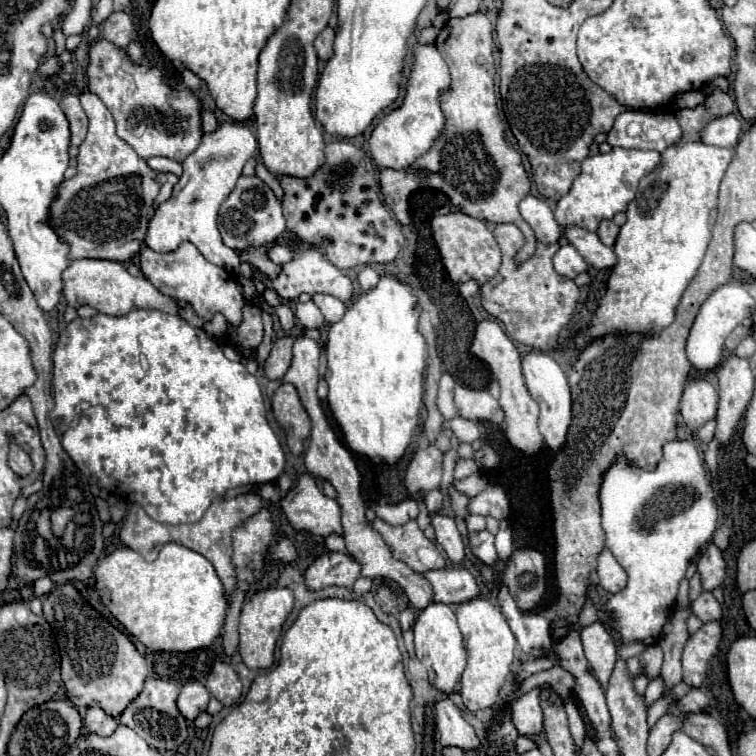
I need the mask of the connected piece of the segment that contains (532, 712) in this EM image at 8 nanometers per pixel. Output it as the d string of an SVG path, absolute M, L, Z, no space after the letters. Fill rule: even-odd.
M551 685L535 687L533 691L521 695L513 703L513 723L521 735L533 737L543 729L543 709L541 709L541 691L549 691L551 703L561 703L559 693Z

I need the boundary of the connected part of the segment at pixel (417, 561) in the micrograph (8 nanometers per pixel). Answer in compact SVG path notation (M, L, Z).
M373 519L371 525L385 539L393 557L407 563L413 571L443 569L447 565L441 549L423 535L415 521L393 527L381 519Z

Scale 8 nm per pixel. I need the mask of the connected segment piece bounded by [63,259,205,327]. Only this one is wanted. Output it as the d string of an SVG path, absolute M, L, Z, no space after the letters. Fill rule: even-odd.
M75 259L69 263L69 267L63 271L63 295L71 307L89 305L95 307L99 313L105 315L125 315L131 309L159 309L171 315L179 315L193 327L203 327L205 321L199 319L191 307L177 307L177 303L171 297L165 297L159 293L147 279L133 277L127 273L127 269L119 261L107 261L107 259Z

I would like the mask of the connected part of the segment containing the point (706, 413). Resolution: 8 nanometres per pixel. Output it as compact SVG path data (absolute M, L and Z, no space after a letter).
M705 379L689 381L681 397L681 417L685 425L697 431L707 421L711 421L717 413L717 401L719 401L717 389L709 381Z

